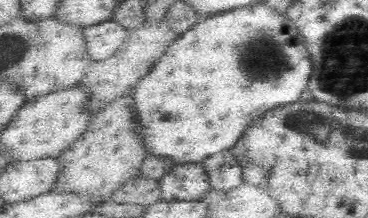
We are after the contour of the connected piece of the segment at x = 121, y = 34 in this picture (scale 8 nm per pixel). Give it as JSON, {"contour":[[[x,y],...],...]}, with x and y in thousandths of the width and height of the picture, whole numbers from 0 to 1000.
{"contour":[[[304,87],[226,128],[239,252],[258,284],[302,261],[337,206],[348,161],[351,142]]]}

